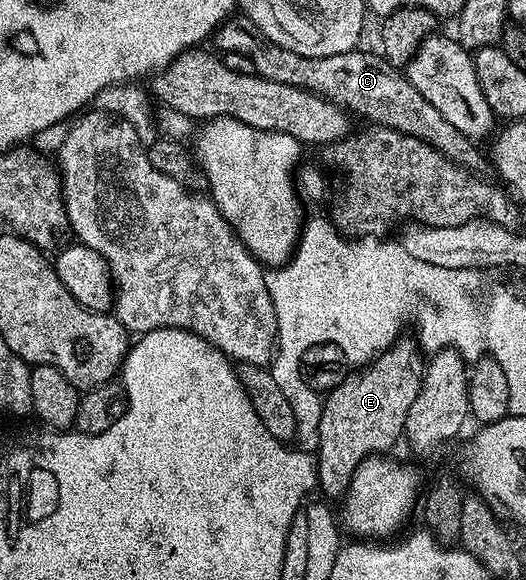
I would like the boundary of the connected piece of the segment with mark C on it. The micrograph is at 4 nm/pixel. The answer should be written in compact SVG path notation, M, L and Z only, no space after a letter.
M242 16L227 19L215 31L211 42L212 45L215 44L214 49L218 53L247 56L253 63L254 73L263 79L311 91L357 116L359 114L369 120L368 123L389 127L390 130L421 139L451 162L464 166L468 172L483 172L483 169L488 169L489 162L484 151L482 154L472 139L457 132L457 128L453 128L453 124L449 124L449 120L445 120L445 116L429 100L425 100L400 71L378 53L375 55L361 52L362 49L356 48L334 56L301 56L300 53L274 44L252 21Z

